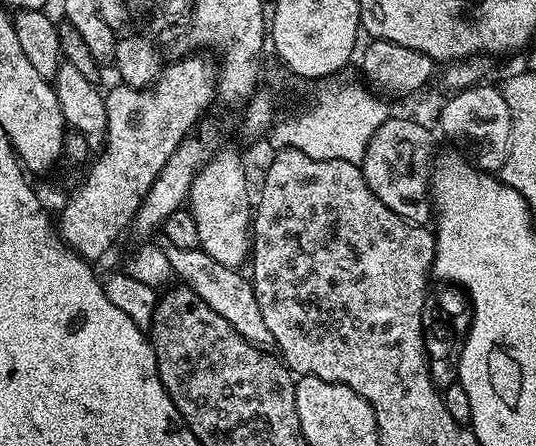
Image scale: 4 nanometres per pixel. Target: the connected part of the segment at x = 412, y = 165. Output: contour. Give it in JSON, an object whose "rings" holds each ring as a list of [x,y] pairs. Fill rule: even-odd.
{"rings":[[[395,115],[381,122],[365,146],[361,167],[369,190],[373,190],[373,194],[377,194],[377,198],[381,198],[381,202],[393,210],[393,214],[412,224],[426,225],[432,219],[429,173],[433,167],[433,151],[431,132],[425,125]]]}

